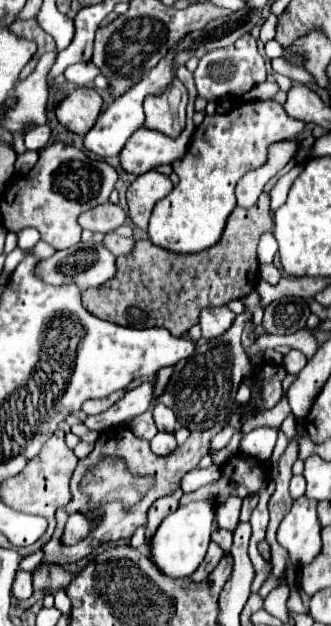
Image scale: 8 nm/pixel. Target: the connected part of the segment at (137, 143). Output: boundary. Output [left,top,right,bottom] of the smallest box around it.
[120,65,196,175]

